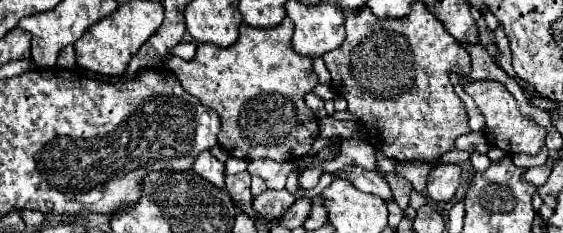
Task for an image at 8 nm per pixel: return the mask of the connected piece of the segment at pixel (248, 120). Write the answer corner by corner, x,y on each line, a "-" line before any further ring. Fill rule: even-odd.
284,18
284,22
276,28
252,28
242,22
240,38
232,46
220,48
214,44
200,44
192,60
170,56
170,60
164,64
178,76
188,94
198,98
200,104
212,108
220,116
218,144
234,158
246,162
260,158
270,158
274,162
294,162
310,152
312,140
318,136
318,118
304,102
306,92
318,84
318,76
312,68
312,58
306,58
292,48
292,32
294,24
288,18

